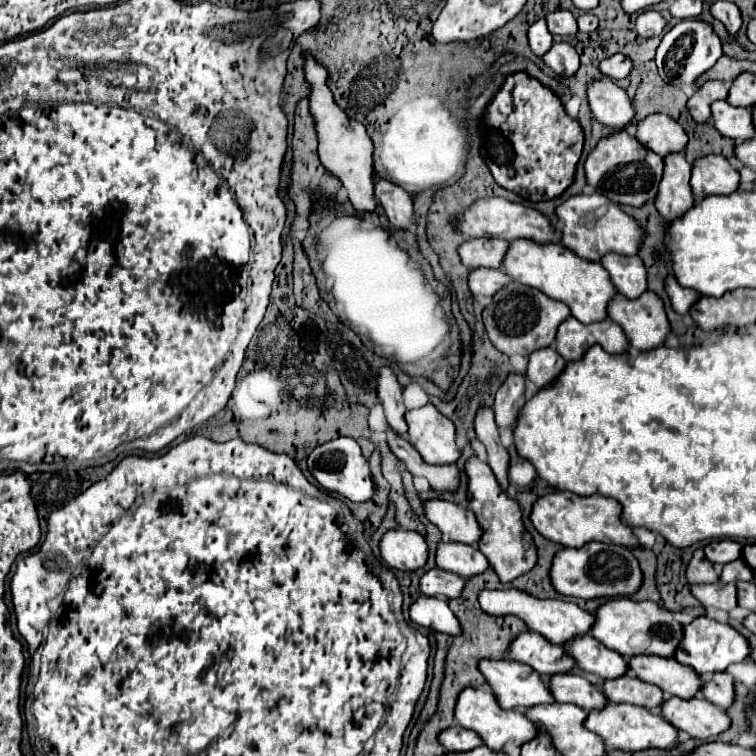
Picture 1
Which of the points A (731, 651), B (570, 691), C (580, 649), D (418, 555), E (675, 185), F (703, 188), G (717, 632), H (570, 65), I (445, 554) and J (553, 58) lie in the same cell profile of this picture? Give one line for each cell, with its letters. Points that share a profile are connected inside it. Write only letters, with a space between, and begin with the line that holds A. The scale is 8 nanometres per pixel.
A G
B
C
D
E
F
H J
I

